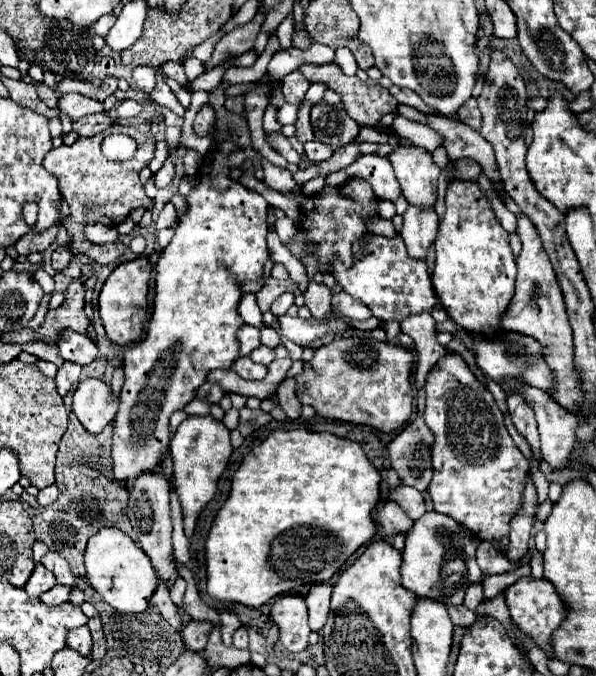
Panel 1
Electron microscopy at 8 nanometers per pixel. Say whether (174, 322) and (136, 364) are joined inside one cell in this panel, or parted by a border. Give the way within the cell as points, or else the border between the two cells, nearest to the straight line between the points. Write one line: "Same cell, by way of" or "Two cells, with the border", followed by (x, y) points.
Same cell, by way of (154, 345)

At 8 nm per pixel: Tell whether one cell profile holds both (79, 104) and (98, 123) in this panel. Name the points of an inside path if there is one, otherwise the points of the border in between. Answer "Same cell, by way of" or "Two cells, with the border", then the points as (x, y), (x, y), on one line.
Two cells, with the border (73, 122), (81, 119), (83, 115), (104, 112)

